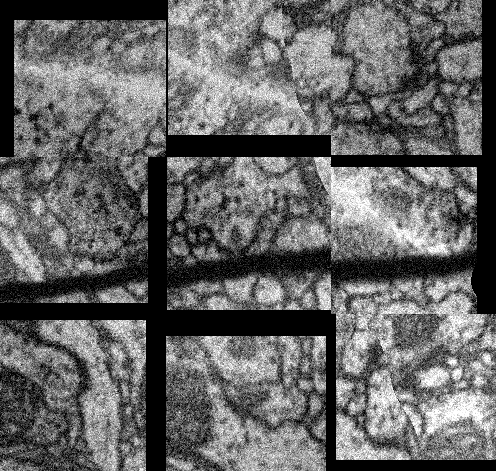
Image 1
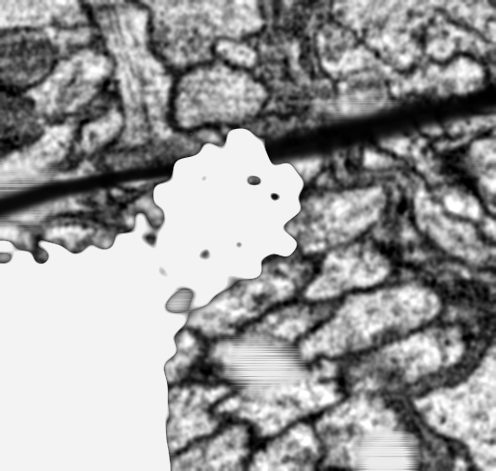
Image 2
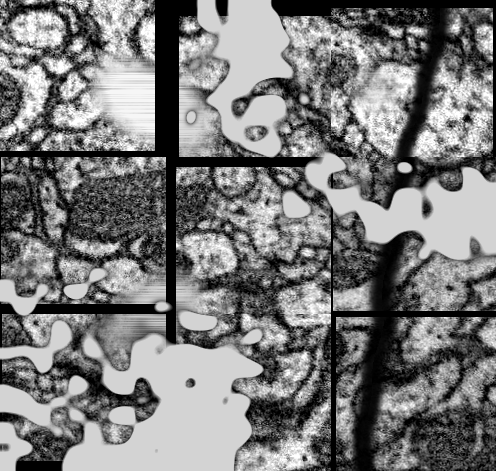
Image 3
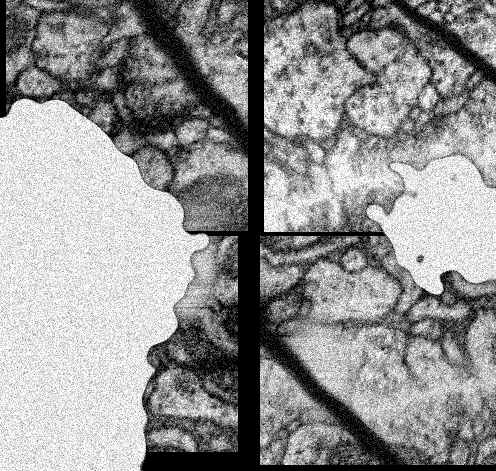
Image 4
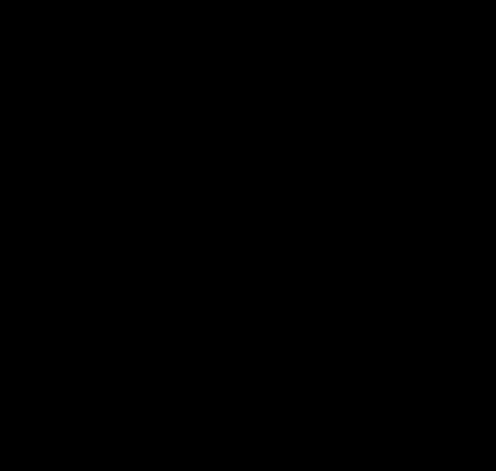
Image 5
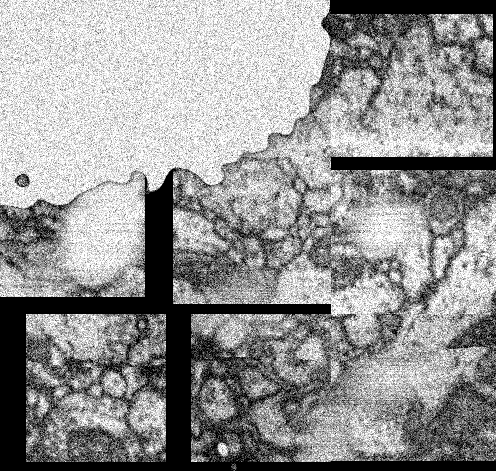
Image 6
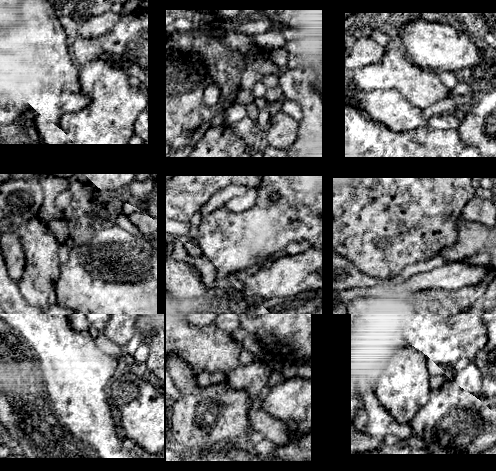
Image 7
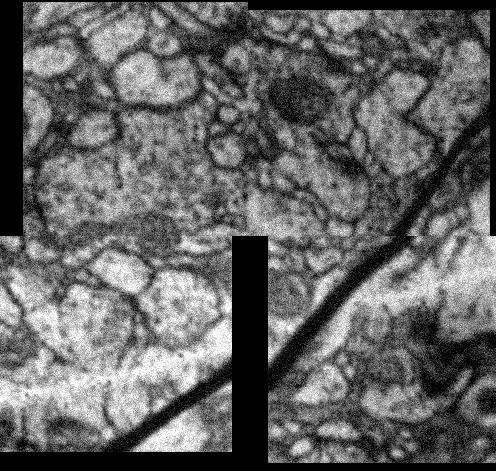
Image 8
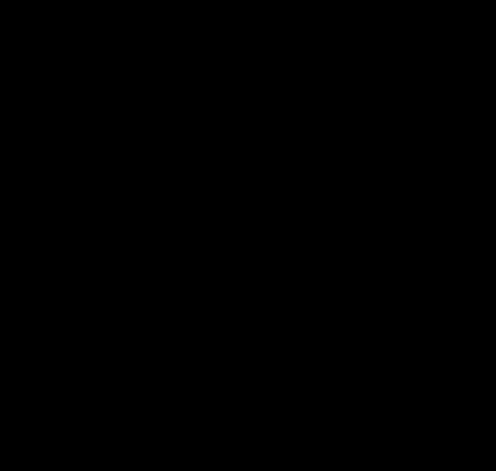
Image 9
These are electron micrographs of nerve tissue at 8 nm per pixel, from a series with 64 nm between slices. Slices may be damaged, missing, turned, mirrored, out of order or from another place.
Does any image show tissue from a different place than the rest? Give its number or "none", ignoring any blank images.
2

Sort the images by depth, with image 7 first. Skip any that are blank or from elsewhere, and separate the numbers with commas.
7, 6, 8, 4, 3, 1

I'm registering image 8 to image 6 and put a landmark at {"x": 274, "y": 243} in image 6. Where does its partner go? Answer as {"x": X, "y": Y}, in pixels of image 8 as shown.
{"x": 320, "y": 253}

